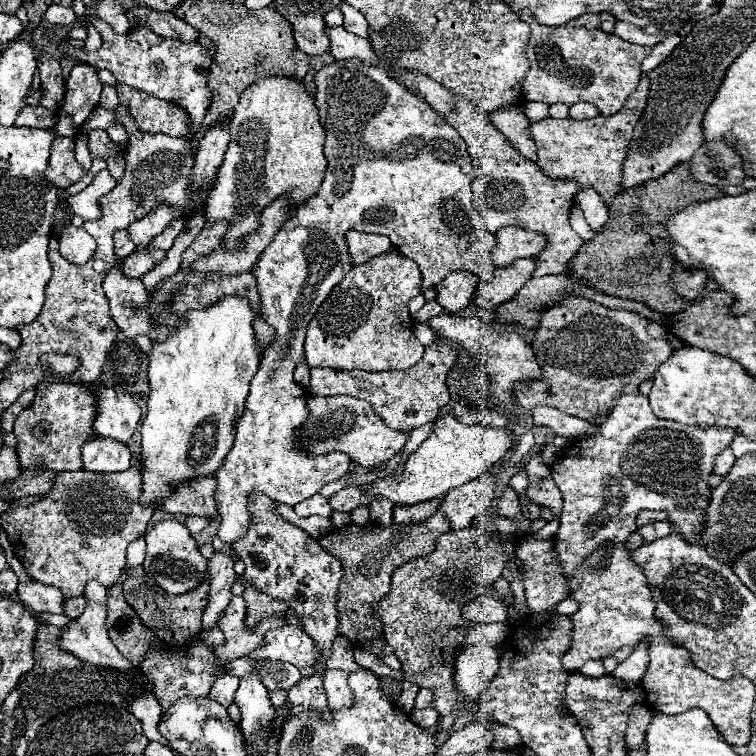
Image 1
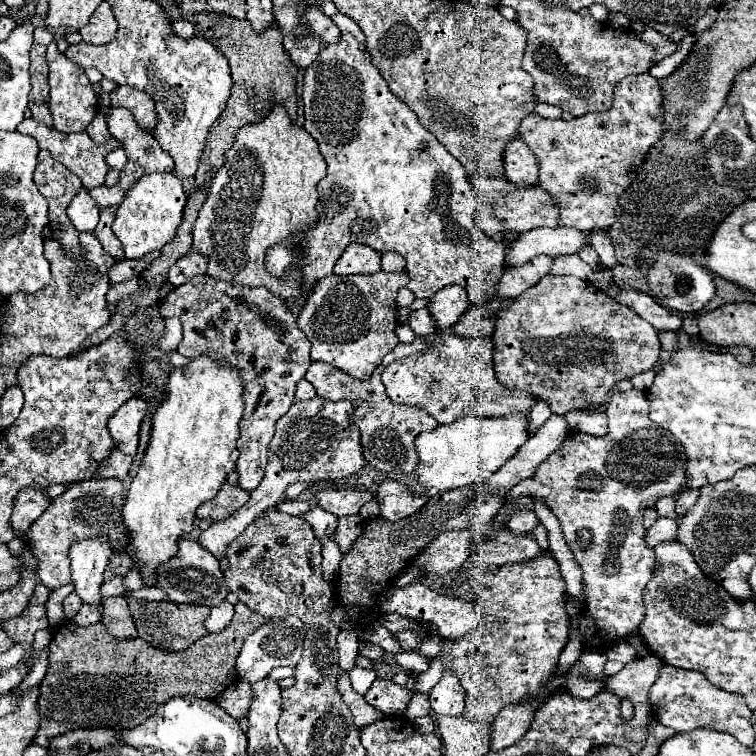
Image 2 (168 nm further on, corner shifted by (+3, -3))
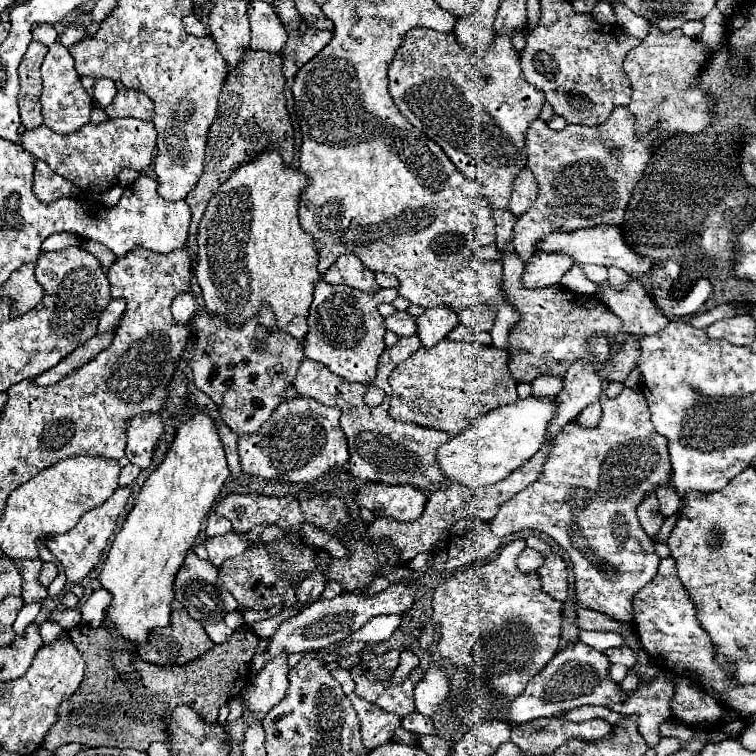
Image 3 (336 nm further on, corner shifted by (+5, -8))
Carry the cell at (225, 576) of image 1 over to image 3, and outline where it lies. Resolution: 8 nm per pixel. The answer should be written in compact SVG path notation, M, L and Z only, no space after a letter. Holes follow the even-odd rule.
M293 398L277 406L269 422L261 426L251 438L239 440L241 468L251 476L265 480L285 482L315 482L323 476L333 474L337 468L345 468L349 462L349 450L345 434L339 426L339 408L329 408L313 398ZM255 470L255 474L251 472Z

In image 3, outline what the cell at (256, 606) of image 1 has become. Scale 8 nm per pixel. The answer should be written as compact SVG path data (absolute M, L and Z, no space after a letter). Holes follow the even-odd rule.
M79 624L69 630L69 638L85 658L85 678L77 694L71 694L61 702L57 722L43 740L43 748L51 754L69 742L147 750L153 742L165 742L165 724L177 704L189 704L205 722L215 722L219 706L231 700L231 696L237 696L248 684L249 664L259 646L259 636L251 628L237 628L227 642L213 646L207 654L201 654L201 658L195 658L185 666L149 664L133 652L133 680L123 678L113 666L113 646L117 646L117 638L107 630Z

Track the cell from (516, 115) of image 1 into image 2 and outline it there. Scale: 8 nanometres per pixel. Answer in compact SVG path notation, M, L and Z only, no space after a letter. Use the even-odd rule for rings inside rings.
M521 137L513 139L505 149L505 175L507 179L517 187L533 187L537 185L539 175L539 163L533 157L533 153L527 149L525 141Z

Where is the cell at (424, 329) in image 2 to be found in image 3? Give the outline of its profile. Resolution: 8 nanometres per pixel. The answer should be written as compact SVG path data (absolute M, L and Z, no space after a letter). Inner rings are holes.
M397 312L389 318L385 318L385 326L387 330L393 330L397 336L413 336L415 334L415 316L411 316L409 312Z

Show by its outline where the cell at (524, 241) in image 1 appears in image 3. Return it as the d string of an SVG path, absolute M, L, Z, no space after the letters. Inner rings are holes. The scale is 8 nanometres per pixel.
M595 226L589 230L573 230L573 232L553 232L549 238L537 242L537 252L561 252L569 254L577 264L601 264L601 266L617 266L625 270L629 276L637 278L649 272L651 262L643 256L637 256L621 238L619 226Z

